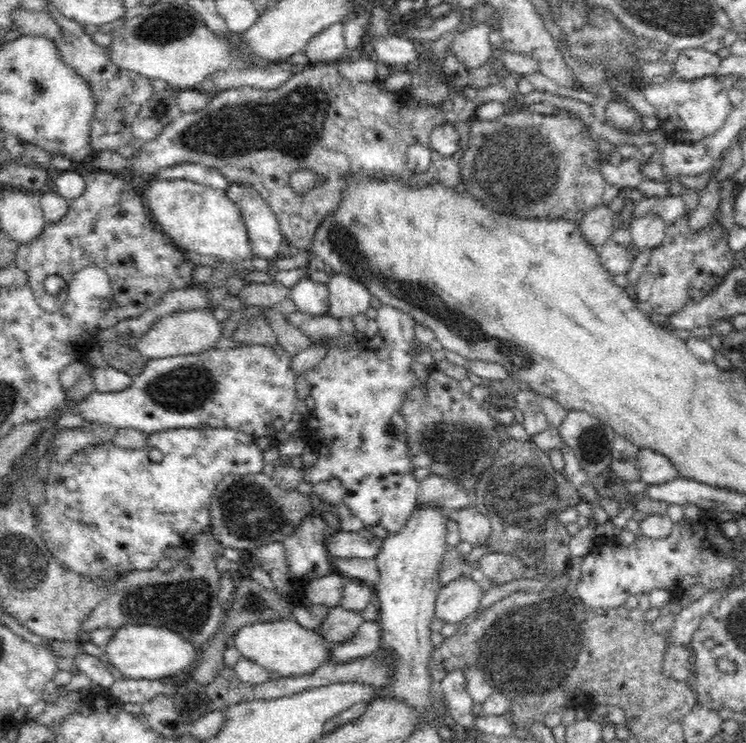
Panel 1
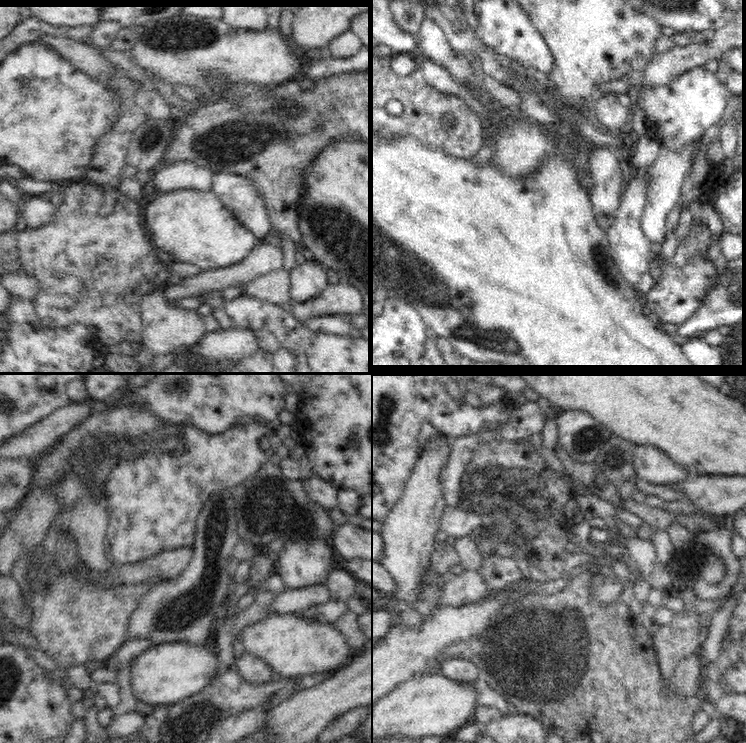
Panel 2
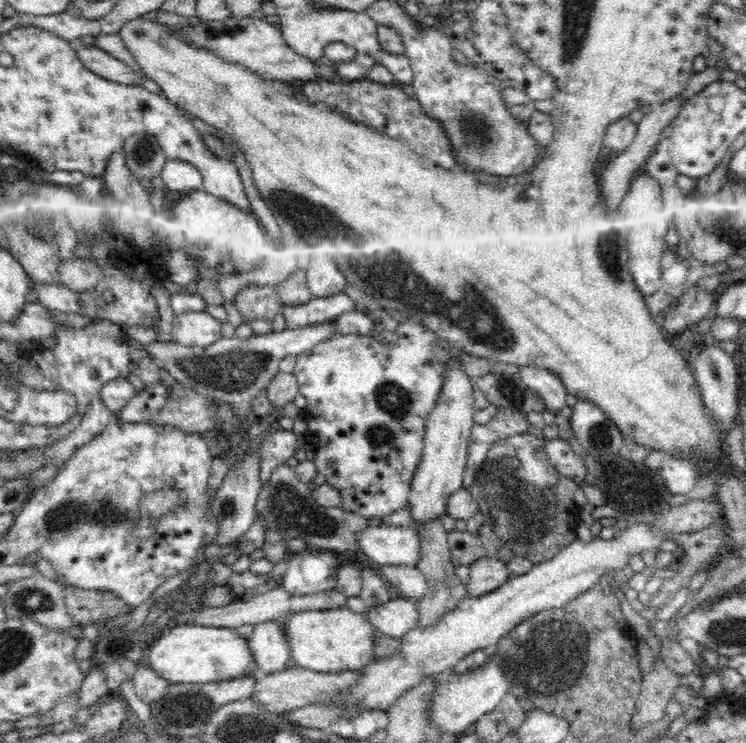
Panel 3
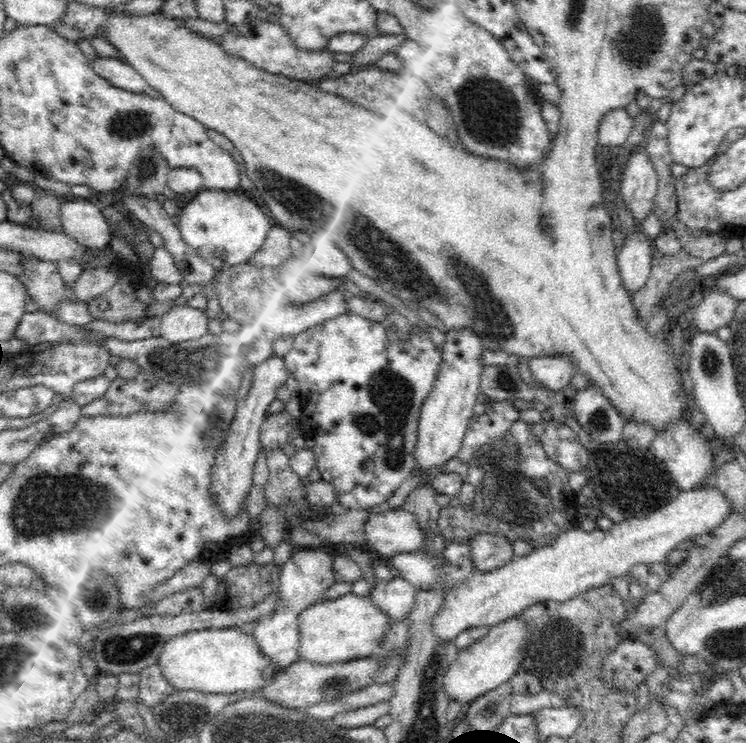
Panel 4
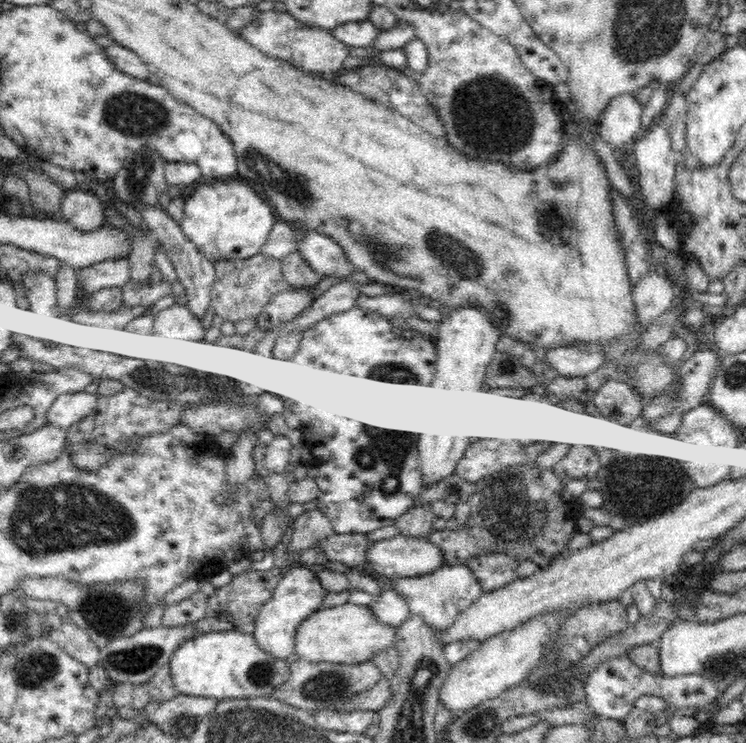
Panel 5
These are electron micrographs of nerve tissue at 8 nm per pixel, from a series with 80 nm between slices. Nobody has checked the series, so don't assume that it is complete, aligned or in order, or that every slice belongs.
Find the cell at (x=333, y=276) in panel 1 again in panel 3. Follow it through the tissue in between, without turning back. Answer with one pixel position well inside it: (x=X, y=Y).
(x=316, y=311)

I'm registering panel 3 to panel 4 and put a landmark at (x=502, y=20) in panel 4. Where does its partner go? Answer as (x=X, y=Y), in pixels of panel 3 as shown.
(x=495, y=47)

